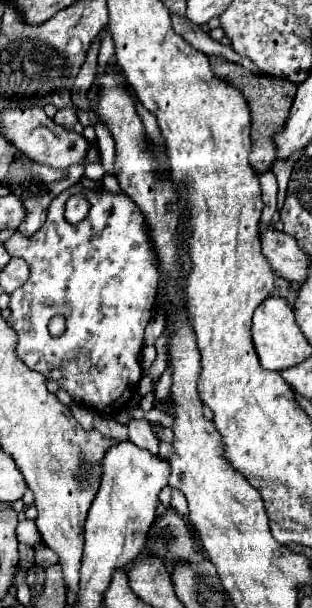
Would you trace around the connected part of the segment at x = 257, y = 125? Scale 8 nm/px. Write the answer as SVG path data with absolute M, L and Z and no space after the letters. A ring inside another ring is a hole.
M260 75L260 77L236 77L226 79L232 87L236 87L248 101L252 111L252 151L250 151L250 165L252 169L264 173L270 169L270 165L276 159L276 149L272 143L274 131L278 131L284 125L284 119L288 115L288 109L294 101L296 85L288 79L278 79L272 75Z

